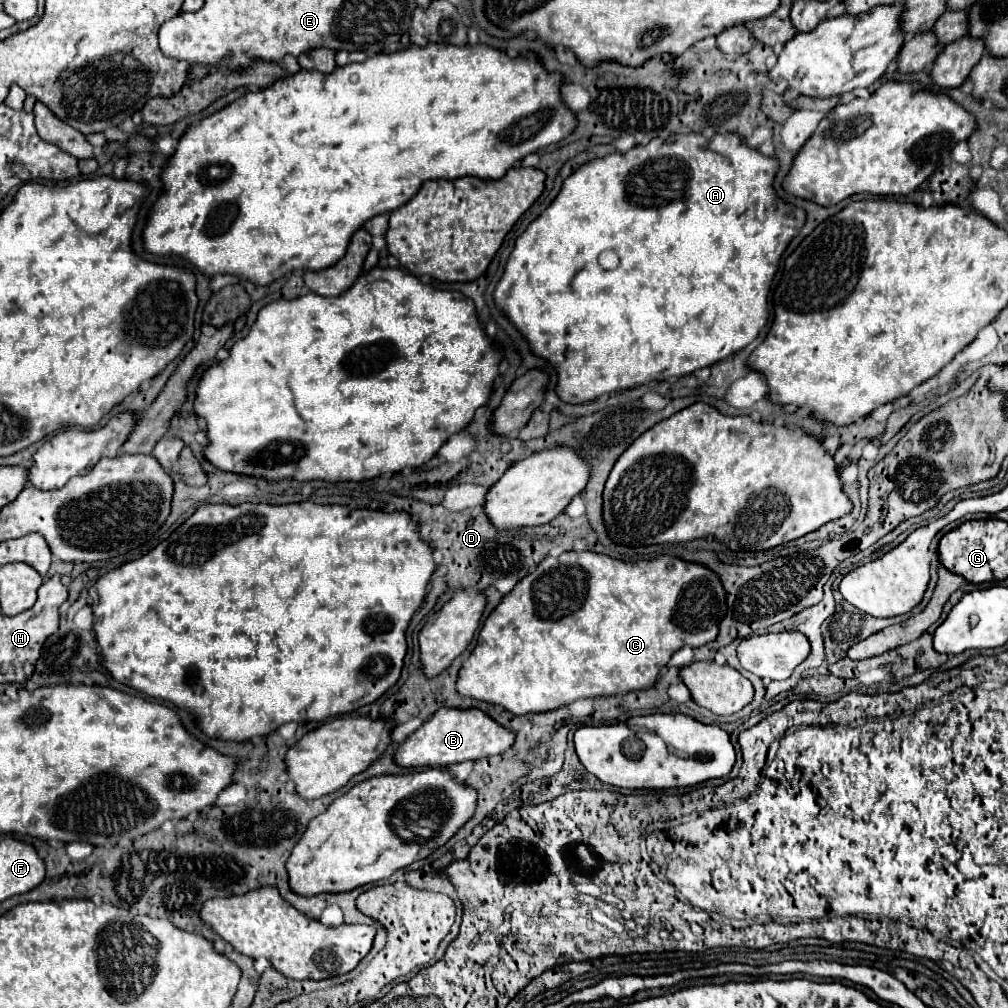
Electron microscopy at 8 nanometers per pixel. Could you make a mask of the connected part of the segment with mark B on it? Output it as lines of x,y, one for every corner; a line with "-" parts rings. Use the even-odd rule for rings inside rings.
441,707
395,751
395,763
401,767
439,767
461,761
477,761
481,757
505,753
513,745
513,739
513,731
505,729
489,715
483,715
483,711

